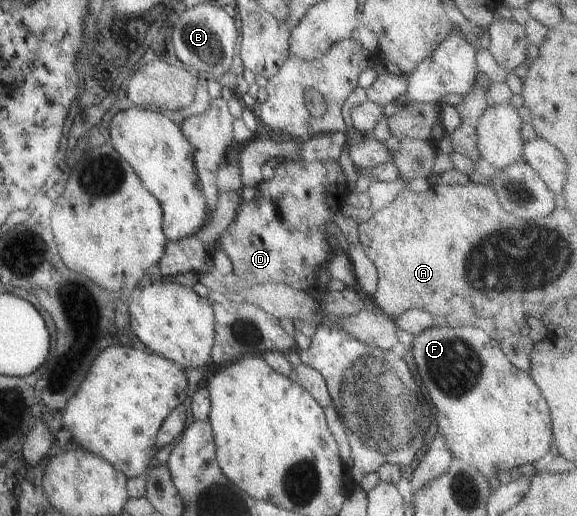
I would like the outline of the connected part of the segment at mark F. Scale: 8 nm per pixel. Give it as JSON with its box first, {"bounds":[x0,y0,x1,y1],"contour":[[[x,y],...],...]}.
{"bounds":[411,326,552,477],"contour":[[[429,326],[414,334],[411,357],[417,375],[427,389],[427,397],[435,411],[437,429],[453,458],[461,458],[483,477],[498,471],[509,471],[525,463],[534,464],[552,450],[550,413],[539,388],[527,372],[517,369],[503,355],[498,343],[477,326]]]}

